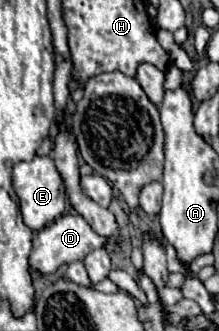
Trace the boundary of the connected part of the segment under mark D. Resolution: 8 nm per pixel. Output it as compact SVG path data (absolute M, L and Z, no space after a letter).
M65 214L59 220L55 220L51 226L37 232L37 236L33 238L33 250L31 250L31 258L29 258L31 268L41 270L43 274L53 274L61 264L83 260L91 250L101 248L105 244L107 244L107 238L93 232L93 228L89 226L89 222L83 216Z

